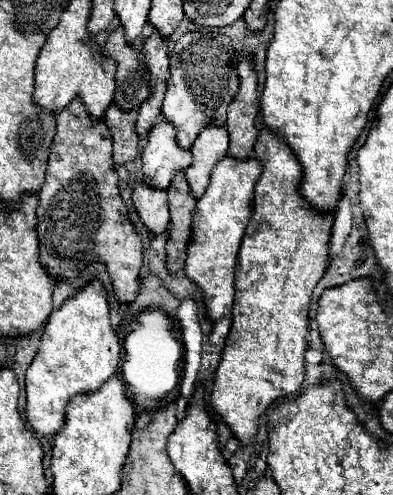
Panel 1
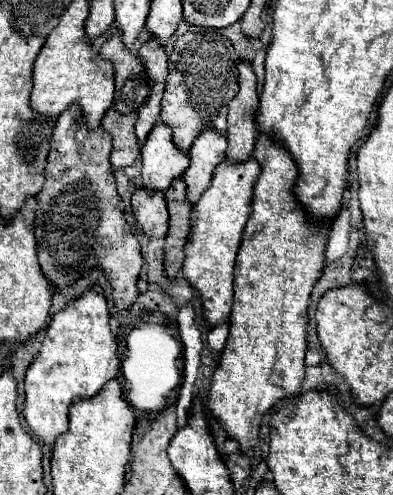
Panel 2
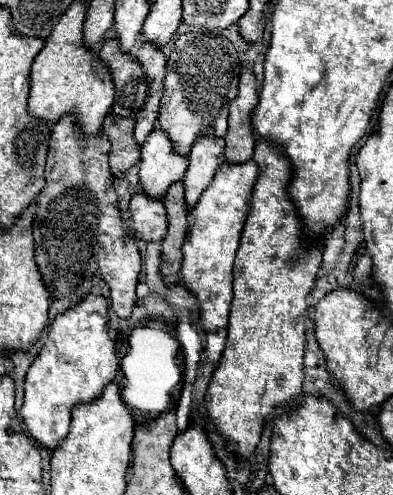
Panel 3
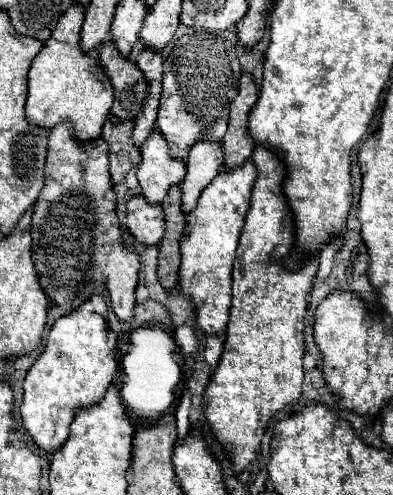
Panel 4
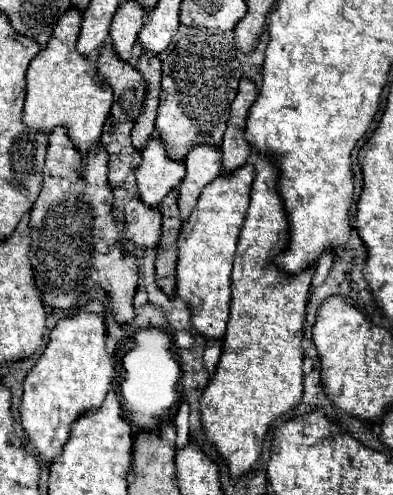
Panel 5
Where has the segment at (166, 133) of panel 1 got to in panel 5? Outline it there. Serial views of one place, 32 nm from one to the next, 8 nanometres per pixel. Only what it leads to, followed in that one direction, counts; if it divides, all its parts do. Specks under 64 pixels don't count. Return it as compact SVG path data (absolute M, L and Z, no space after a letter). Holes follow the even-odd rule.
M154 134L142 148L142 164L136 168L140 198L148 206L158 206L160 200L182 182L184 174L184 164L168 158L164 142Z

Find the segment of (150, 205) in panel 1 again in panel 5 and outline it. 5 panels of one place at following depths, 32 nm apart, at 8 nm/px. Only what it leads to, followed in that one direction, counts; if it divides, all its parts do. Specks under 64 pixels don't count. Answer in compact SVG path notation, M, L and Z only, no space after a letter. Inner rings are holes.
M134 198L124 208L124 236L140 248L156 248L162 234L162 216L158 208L146 208L140 198Z

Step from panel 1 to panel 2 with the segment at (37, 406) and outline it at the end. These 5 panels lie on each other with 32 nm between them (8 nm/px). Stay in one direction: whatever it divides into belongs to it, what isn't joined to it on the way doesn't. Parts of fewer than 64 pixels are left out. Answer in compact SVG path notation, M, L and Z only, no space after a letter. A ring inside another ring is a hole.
M94 288L70 300L52 316L40 352L26 370L24 382L26 404L22 414L40 442L54 444L56 438L68 430L68 406L76 398L90 398L98 394L98 390L118 374L118 342L108 320L110 312L106 296Z

